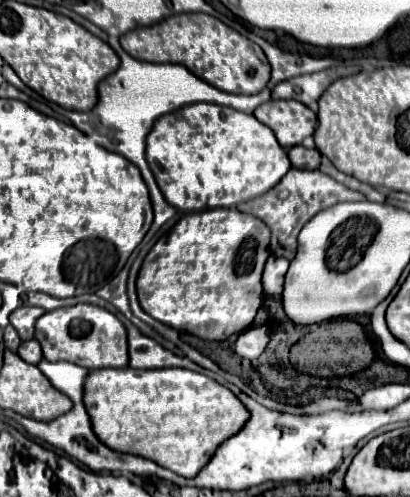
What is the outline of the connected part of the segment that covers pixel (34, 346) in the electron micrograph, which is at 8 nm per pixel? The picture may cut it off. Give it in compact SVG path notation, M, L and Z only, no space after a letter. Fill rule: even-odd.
M30 339L30 341L24 341L24 343L20 345L18 355L20 355L24 361L36 365L36 363L42 361L42 347L40 347L40 343L38 343L36 339Z

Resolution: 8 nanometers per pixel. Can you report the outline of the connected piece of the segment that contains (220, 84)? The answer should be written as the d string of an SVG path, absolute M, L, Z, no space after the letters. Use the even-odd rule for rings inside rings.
M206 13L170 15L152 27L128 31L120 37L120 45L140 61L184 65L202 81L228 93L258 93L270 81L270 63L264 51L248 37Z

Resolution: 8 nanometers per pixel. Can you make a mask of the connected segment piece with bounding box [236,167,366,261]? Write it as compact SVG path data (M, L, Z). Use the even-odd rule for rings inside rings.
M292 167L280 179L280 183L274 185L268 193L264 193L262 197L250 199L246 203L240 203L240 205L236 205L236 209L262 219L270 227L270 231L272 231L272 241L270 241L272 253L292 261L294 253L296 253L296 237L298 237L300 229L304 227L304 223L310 221L310 217L314 217L318 211L328 209L328 207L332 207L332 205L336 205L340 201L364 201L364 199L366 197L362 193L352 191L352 189L340 185L338 181L334 181L332 177L322 173L320 169L316 169L316 171L302 171L302 169Z

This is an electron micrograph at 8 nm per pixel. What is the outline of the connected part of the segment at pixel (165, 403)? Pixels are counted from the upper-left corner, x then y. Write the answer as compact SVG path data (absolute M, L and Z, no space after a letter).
M188 369L90 371L84 383L84 405L94 433L108 447L156 461L182 477L196 477L214 449L250 419L250 411L230 389Z

